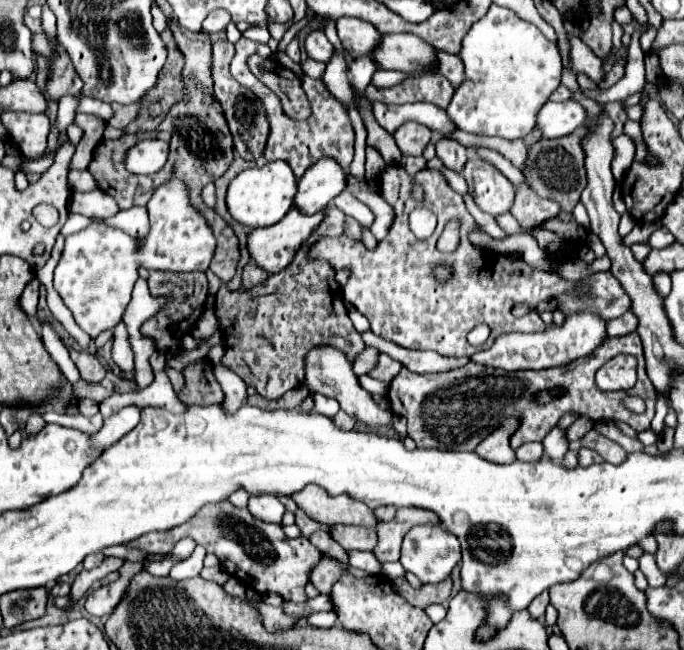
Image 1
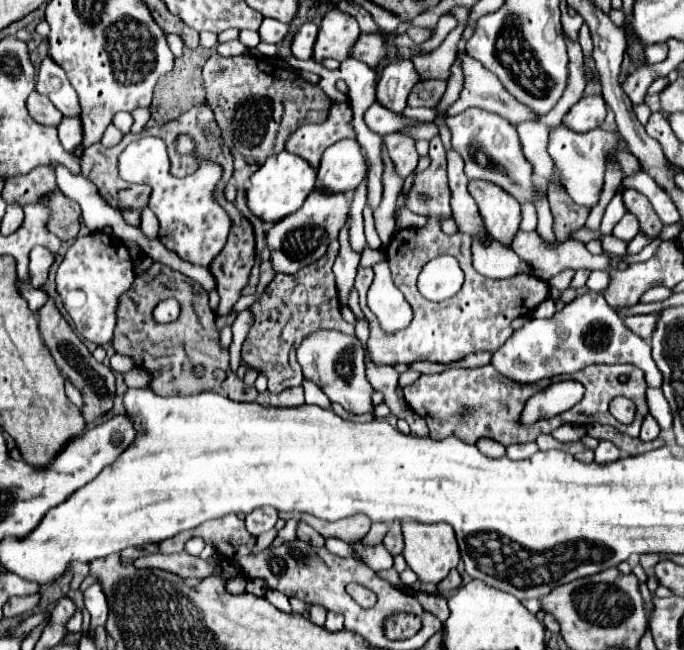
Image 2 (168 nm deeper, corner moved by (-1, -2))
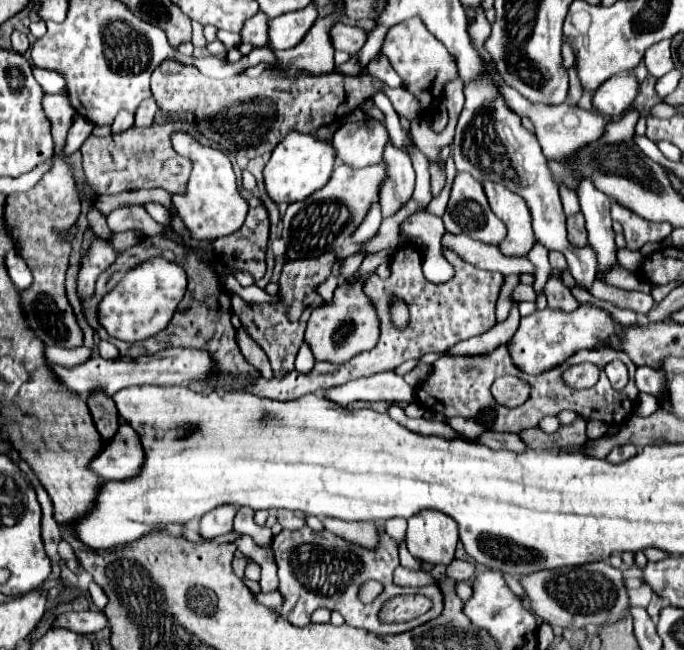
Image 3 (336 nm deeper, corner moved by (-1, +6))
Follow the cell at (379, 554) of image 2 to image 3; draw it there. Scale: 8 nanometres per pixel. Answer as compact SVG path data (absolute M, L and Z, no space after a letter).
M323 518L323 528L333 534L343 534L349 538L349 542L357 542L363 546L375 546L377 544L377 528L369 522L341 522L333 518Z

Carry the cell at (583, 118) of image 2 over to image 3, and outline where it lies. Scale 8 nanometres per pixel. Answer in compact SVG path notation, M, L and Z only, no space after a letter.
M625 72L617 74L617 78L609 78L609 82L605 82L597 94L593 94L593 104L599 108L599 112L617 118L633 106L637 94L639 80L631 72Z

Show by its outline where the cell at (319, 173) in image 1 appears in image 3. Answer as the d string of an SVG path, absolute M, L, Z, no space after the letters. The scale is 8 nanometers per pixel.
M381 120L345 122L333 134L337 158L347 166L357 168L379 164L387 142L389 132Z

